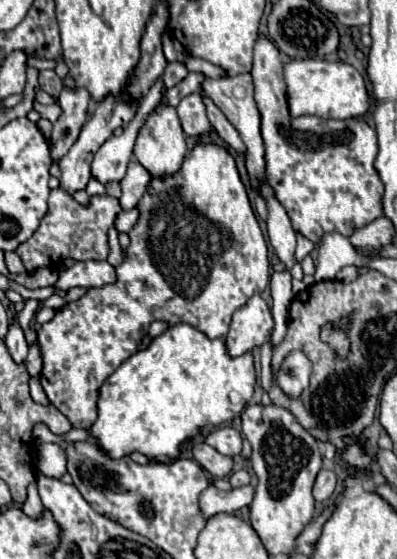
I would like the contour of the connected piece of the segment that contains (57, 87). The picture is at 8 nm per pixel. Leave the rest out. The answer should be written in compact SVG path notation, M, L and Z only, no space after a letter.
M40 70L38 80L40 80L40 88L42 88L44 92L48 92L50 96L54 96L54 98L56 98L56 96L60 94L60 90L64 88L62 80L56 76L54 70Z

